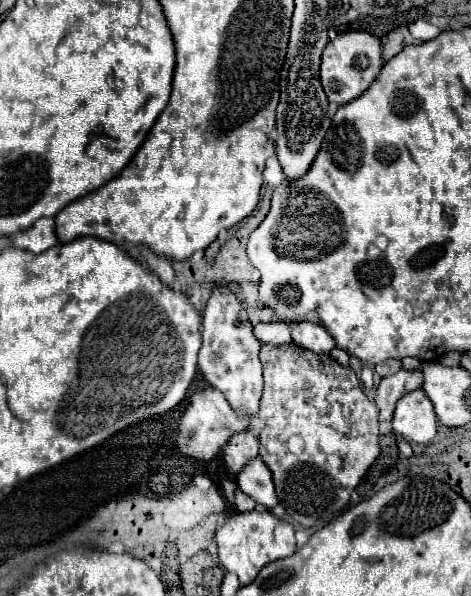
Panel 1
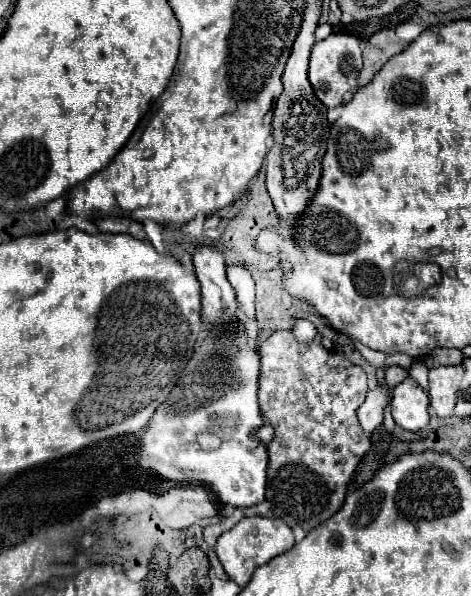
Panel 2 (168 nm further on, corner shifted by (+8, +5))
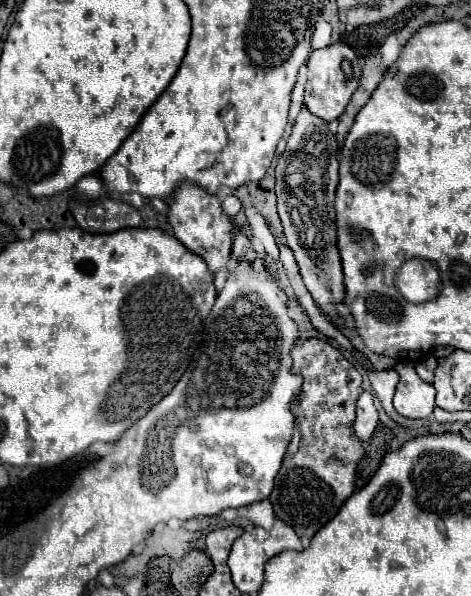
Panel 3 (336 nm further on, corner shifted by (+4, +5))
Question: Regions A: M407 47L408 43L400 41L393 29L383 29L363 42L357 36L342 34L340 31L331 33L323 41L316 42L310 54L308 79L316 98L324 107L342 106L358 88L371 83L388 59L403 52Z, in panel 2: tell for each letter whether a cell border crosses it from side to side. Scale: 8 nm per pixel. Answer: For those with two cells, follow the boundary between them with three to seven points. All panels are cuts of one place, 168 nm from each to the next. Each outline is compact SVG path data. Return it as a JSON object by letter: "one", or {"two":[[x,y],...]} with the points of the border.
{"A":{"two":[[363,42],[361,46],[361,67],[357,75],[358,87]]}}

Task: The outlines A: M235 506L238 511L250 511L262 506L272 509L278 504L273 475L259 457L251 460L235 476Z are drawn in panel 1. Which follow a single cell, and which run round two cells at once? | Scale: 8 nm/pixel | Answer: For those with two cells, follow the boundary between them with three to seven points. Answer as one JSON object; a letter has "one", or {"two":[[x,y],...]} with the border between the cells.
{"A":{"two":[[238,486],[248,494],[259,505]]}}

